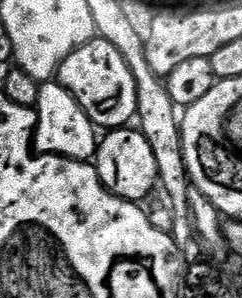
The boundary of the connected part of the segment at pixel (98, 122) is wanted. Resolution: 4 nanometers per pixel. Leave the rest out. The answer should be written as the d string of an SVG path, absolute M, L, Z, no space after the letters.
M95 38L68 54L58 68L56 80L75 96L76 102L99 129L124 128L137 117L136 78L124 55L111 42Z

